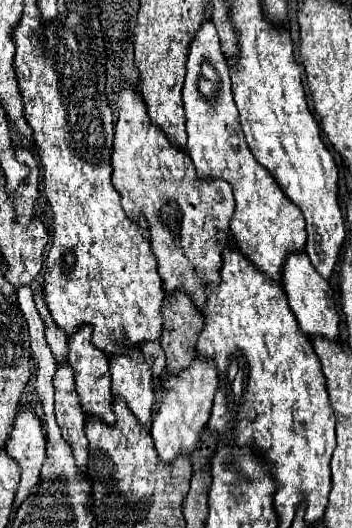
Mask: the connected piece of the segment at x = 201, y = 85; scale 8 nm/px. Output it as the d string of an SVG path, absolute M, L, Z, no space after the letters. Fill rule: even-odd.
M205 21L191 41L183 105L189 135L187 153L195 163L197 177L223 179L233 187L235 215L231 217L231 233L237 247L269 279L281 283L285 259L291 253L303 253L305 247L303 213L285 197L273 175L255 161L247 147L239 125L239 111L231 93L227 59L221 51L217 29L211 21Z

